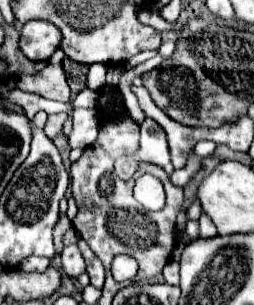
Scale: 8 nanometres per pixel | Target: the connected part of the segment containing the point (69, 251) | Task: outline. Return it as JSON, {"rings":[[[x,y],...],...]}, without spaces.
{"rings":[[[76,244],[66,246],[66,248],[62,250],[62,270],[64,270],[70,278],[76,278],[76,276],[80,276],[82,272],[86,272],[84,258],[82,258],[82,254],[80,254],[80,250],[78,250]]]}

